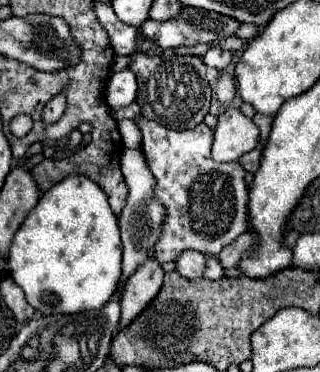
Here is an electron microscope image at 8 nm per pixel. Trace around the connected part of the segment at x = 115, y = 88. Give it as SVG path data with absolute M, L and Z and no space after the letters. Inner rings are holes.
M122 70L110 76L110 80L106 82L104 96L110 108L120 110L120 108L130 106L136 100L136 92L138 92L136 76L130 70Z

